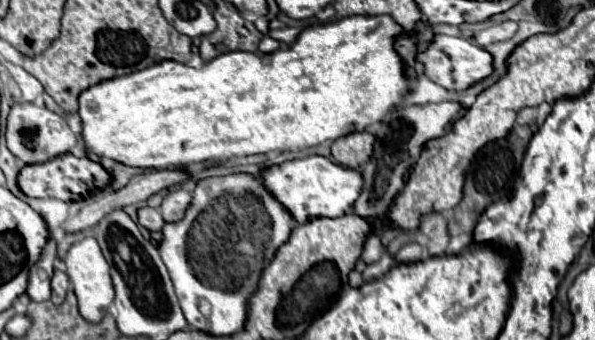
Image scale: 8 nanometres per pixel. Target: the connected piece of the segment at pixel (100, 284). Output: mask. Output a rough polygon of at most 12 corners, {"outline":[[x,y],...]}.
{"outline":[[94,237],[64,263],[82,317],[100,321],[114,299],[110,269]]}

